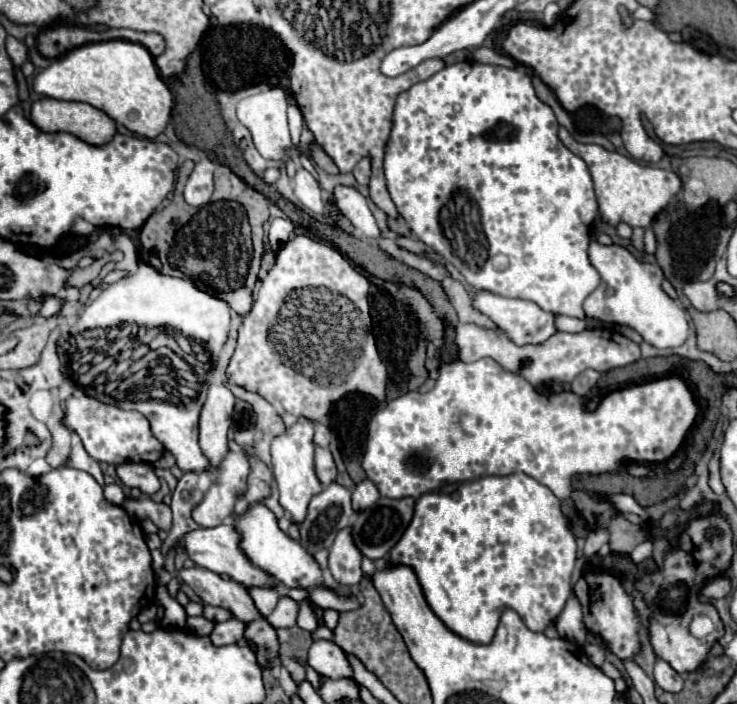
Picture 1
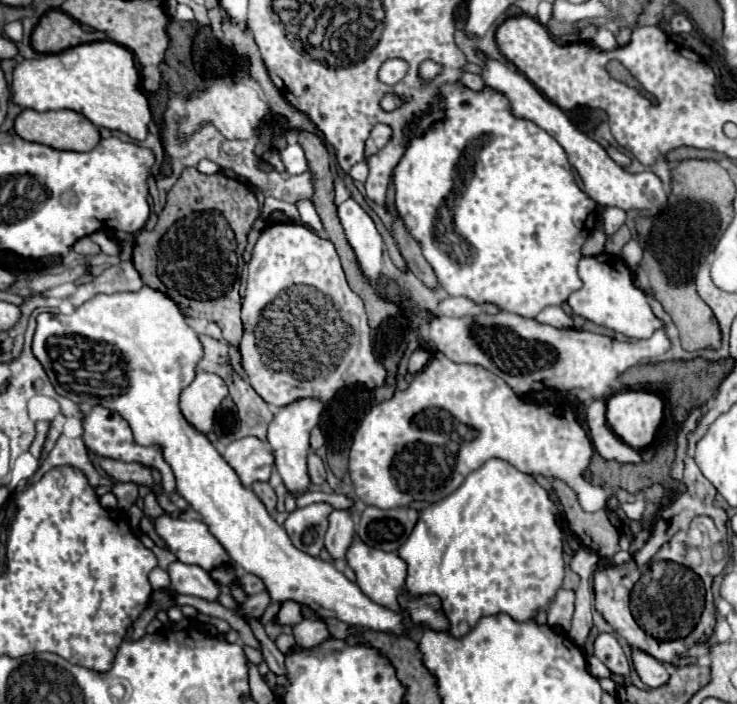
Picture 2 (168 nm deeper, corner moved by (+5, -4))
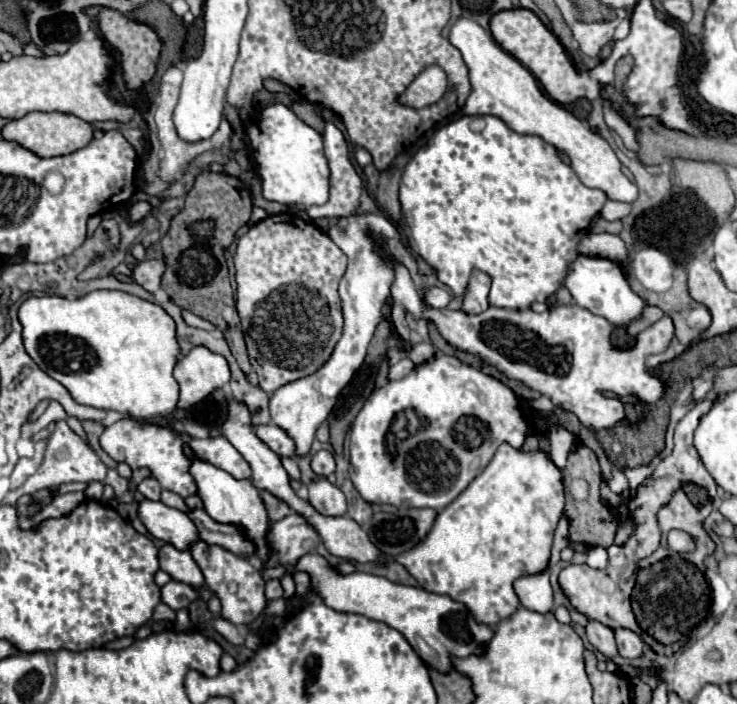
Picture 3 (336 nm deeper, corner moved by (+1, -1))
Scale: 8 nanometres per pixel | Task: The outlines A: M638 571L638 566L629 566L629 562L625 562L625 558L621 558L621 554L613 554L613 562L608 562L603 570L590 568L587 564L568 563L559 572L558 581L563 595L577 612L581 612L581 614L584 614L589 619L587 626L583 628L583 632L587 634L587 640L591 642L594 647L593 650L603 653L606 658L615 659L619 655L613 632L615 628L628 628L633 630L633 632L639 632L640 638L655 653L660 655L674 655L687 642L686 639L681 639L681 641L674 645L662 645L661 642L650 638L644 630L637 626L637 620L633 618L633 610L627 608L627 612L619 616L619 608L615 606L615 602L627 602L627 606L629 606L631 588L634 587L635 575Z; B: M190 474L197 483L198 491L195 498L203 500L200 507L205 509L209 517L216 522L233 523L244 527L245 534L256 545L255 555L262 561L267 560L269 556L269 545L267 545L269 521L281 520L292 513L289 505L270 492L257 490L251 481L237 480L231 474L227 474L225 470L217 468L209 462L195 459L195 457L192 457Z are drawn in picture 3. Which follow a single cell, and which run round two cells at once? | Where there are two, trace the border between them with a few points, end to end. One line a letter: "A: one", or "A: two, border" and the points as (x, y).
A: two, border (589, 619), (597, 619), (612, 629)
B: two, border (260, 491), (260, 499), (270, 520)

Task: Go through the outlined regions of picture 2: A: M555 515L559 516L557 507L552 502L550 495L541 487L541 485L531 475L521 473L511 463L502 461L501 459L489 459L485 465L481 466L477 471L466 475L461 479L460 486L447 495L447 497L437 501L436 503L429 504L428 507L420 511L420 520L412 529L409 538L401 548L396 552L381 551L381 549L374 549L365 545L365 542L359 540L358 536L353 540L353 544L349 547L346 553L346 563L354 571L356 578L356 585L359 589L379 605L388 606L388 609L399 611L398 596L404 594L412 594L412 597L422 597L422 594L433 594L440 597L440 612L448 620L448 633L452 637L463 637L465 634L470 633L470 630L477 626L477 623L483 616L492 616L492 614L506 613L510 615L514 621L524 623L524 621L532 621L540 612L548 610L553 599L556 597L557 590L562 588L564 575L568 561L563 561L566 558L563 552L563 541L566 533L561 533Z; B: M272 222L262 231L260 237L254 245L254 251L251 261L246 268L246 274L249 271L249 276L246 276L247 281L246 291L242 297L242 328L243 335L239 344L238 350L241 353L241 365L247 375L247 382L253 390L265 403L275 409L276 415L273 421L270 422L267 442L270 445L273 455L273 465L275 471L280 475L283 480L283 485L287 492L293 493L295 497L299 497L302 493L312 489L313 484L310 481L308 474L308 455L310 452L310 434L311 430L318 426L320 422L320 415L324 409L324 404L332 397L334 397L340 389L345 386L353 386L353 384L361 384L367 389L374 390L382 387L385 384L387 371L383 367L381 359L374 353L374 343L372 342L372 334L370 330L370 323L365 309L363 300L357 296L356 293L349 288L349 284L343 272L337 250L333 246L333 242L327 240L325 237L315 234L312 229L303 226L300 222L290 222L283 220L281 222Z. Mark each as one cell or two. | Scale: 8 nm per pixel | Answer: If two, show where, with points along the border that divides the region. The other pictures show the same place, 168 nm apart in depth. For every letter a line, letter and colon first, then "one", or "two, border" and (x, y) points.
A: two, border (396, 551), (396, 554), (407, 567), (405, 588), (408, 593)
B: two, border (324, 403), (314, 397), (305, 397), (275, 409)

